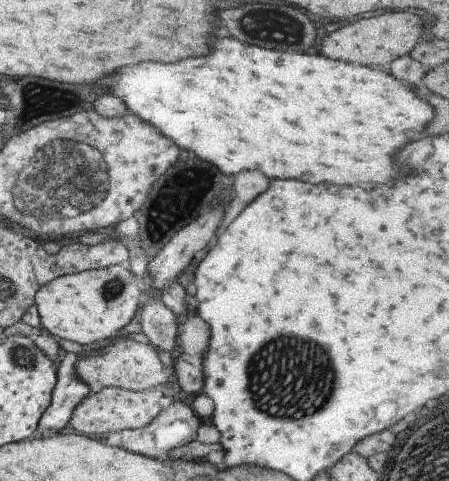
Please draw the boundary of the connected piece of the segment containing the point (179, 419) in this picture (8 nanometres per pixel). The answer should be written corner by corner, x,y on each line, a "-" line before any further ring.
165,400
163,408
156,414
148,425
137,430
118,432
121,438
122,447
129,452
142,454
149,458
163,459
174,447
186,445
194,441
196,429
206,421
194,414
192,408
180,400

